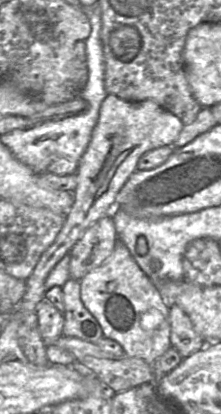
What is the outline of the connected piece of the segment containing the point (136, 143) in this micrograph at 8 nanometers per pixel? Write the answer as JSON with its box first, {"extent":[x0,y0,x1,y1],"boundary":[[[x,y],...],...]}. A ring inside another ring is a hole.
{"extent":[16,94,183,311],"boundary":[[[114,94],[105,97],[100,105],[98,121],[89,145],[78,161],[74,204],[55,241],[42,254],[33,272],[26,279],[26,290],[16,305],[16,311],[37,310],[38,304],[44,298],[44,283],[51,270],[66,254],[70,254],[72,247],[93,223],[112,212],[119,191],[137,170],[140,157],[151,149],[172,146],[183,126],[178,117],[153,100],[127,101]]]}

